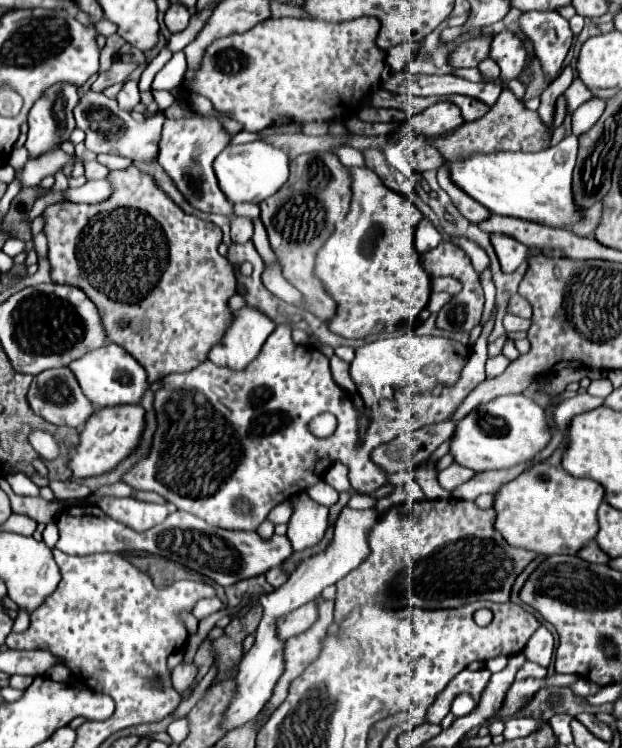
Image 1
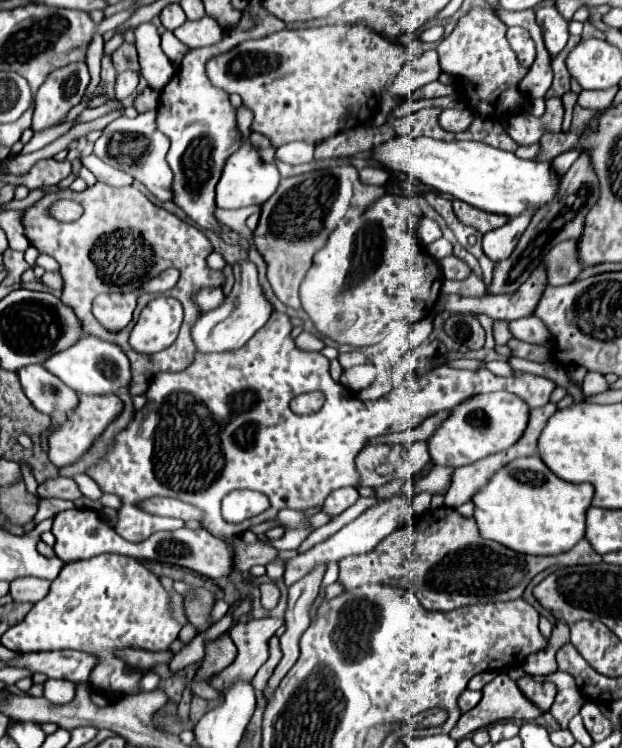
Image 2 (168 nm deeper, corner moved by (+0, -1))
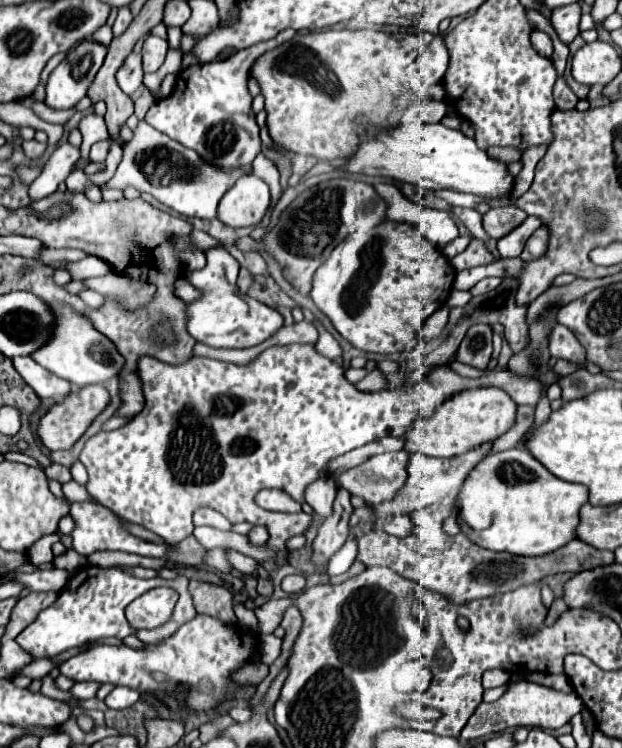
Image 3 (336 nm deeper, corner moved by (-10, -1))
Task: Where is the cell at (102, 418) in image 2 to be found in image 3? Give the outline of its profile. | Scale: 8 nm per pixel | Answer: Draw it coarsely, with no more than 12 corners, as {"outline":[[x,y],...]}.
{"outline":[[102,385],[82,387],[38,421],[50,451],[70,449],[108,405]]}

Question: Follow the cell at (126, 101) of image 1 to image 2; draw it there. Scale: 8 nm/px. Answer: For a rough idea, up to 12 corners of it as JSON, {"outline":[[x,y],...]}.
{"outline":[[138,73],[118,75],[116,99],[130,97],[138,87]]}

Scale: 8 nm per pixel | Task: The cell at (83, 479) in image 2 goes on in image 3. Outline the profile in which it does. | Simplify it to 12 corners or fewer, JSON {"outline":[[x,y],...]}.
{"outline":[[80,461],[72,463],[70,475],[76,483],[86,485],[86,469]]}

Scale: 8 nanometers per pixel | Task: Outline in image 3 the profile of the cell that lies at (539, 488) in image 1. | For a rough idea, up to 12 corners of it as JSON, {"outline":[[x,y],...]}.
{"outline":[[526,449],[484,457],[454,497],[478,547],[546,555],[586,487]]}

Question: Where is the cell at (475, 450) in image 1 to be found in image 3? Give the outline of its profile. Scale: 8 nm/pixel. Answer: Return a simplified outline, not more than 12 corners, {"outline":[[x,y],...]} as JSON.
{"outline":[[498,387],[460,391],[414,421],[404,449],[462,455],[506,433],[516,403]]}

